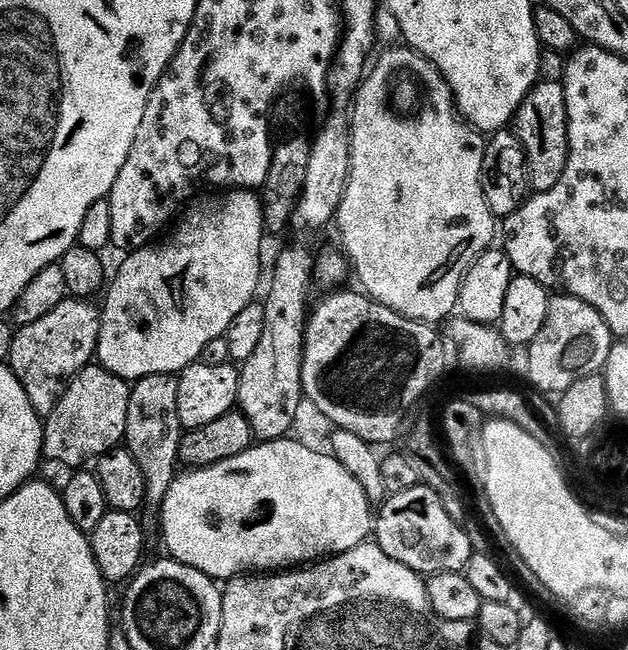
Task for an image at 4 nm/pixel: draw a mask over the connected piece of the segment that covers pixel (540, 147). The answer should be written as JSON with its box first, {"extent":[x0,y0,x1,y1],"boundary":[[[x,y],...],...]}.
{"extent":[514,80,568,193],"boundary":[[[540,80],[533,83],[532,87],[523,93],[519,101],[514,117],[514,129],[516,136],[520,139],[519,147],[525,154],[527,160],[526,180],[533,193],[545,192],[560,181],[564,167],[568,165],[568,136],[567,136],[567,114],[566,100],[564,98],[564,86],[559,80]]]}

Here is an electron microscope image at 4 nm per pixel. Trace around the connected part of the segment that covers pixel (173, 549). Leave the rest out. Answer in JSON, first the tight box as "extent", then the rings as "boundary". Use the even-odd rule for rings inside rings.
{"extent":[158,438,374,582],"boundary":[[[293,438],[266,440],[253,443],[244,452],[218,461],[216,464],[181,471],[165,496],[164,504],[161,505],[158,513],[158,520],[160,520],[161,530],[164,531],[164,544],[168,547],[167,555],[171,559],[211,576],[217,582],[227,582],[245,574],[268,574],[273,570],[288,570],[293,566],[304,566],[309,562],[334,556],[337,552],[345,552],[354,546],[365,543],[374,532],[374,508],[368,505],[366,493],[368,493],[366,488],[333,455],[314,453]]]}

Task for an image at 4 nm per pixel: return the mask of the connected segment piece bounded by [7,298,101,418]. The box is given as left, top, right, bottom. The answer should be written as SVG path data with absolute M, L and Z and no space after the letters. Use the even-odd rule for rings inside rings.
M65 298L53 312L38 318L38 322L23 325L16 333L7 363L18 382L22 382L26 398L30 398L34 410L42 418L58 406L69 380L93 363L96 338L100 334L101 309L92 303L91 299Z

